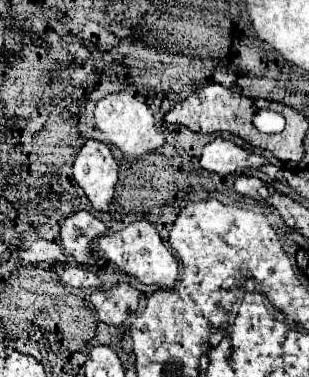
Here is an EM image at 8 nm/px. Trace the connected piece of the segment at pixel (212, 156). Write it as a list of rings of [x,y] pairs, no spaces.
[[[216,137],[202,149],[200,165],[206,171],[226,177],[226,175],[236,173],[246,167],[246,151],[238,145],[234,145],[232,141]]]

